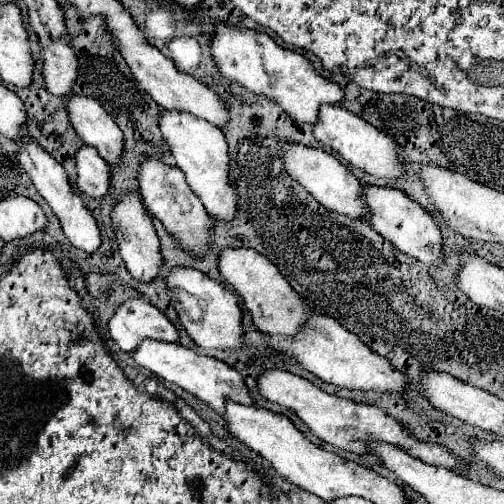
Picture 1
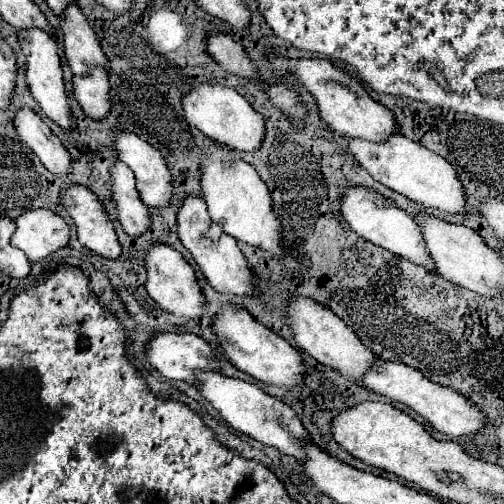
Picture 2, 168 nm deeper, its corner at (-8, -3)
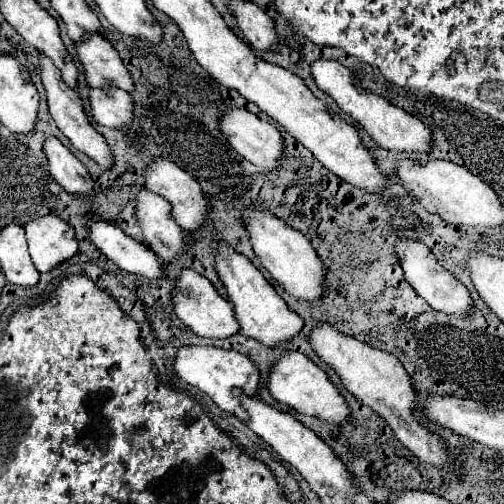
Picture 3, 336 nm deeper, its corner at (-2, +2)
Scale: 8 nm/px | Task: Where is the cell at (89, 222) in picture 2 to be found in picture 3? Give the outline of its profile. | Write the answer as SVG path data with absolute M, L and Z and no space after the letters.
M88 219L88 227L92 243L120 269L150 279L164 277L162 261L156 257L154 251L150 251L150 247L146 247L146 243L124 235L122 229L110 221Z

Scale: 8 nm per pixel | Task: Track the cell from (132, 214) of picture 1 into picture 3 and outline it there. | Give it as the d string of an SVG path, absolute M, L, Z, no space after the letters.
M192 269L182 271L182 275L178 279L178 287L172 293L172 301L174 301L174 311L176 311L178 319L200 337L226 339L226 337L240 333L240 327L238 327L238 321L234 319L230 301L224 299L222 295L218 295L218 291L212 287L212 283L206 277L198 275Z

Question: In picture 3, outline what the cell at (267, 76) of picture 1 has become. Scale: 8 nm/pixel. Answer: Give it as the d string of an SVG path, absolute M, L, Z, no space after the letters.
M320 59L320 61L312 63L312 75L316 79L316 85L324 93L328 93L344 113L352 115L380 147L398 151L398 153L430 153L432 151L432 129L428 125L424 125L414 115L406 113L404 109L388 103L384 97L364 91L360 87L358 79L352 75L352 71L346 69L344 65L340 65L338 61Z

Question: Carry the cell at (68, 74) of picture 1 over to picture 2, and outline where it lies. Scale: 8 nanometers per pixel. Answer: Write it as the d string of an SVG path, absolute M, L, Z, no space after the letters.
M96 66L96 68L90 68L84 76L74 76L72 94L88 116L92 116L96 120L106 118L108 108L110 108L108 72L100 66Z

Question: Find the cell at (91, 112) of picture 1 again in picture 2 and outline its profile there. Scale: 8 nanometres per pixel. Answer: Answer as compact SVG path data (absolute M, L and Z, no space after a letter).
M114 128L114 152L128 164L136 178L136 188L146 206L164 206L172 196L170 172L164 158L134 132Z

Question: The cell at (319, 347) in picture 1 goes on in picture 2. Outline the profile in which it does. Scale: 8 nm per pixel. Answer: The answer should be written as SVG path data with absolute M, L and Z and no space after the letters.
M376 358L376 364L368 368L368 372L362 376L360 386L374 394L390 398L392 402L406 404L408 408L418 412L426 422L430 422L432 428L448 436L466 436L466 434L474 434L484 428L484 414L480 414L480 410L472 402L468 402L462 394L450 388L430 382L420 370L408 368L406 364L386 362L386 360Z

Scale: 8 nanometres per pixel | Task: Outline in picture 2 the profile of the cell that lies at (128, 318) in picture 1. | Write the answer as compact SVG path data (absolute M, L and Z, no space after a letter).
M156 332L146 342L146 360L166 378L194 382L192 370L216 370L212 348L196 334Z

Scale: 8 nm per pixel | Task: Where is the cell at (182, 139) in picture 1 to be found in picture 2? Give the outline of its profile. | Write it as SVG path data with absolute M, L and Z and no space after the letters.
M212 142L206 150L208 152L200 160L200 186L212 222L224 222L226 234L256 248L264 248L278 258L282 254L280 222L272 212L272 198L266 184L248 162L238 158L232 148Z

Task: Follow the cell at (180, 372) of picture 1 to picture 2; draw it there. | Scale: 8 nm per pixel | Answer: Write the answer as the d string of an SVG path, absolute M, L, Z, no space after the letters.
M194 372L194 386L196 390L222 414L222 418L238 432L248 434L250 438L266 444L266 446L274 446L280 452L294 456L296 460L304 460L304 452L300 448L300 440L310 442L308 432L304 430L302 422L298 420L296 412L280 402L278 398L268 396L266 392L262 392L256 384L250 384L246 380L240 378L230 378L224 376L220 372Z

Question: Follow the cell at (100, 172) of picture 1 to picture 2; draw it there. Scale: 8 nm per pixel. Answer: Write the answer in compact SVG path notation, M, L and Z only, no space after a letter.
M116 160L110 168L110 190L112 190L114 214L122 224L124 232L134 238L144 234L146 228L150 226L148 208L146 204L142 204L136 192L132 170L120 160Z

